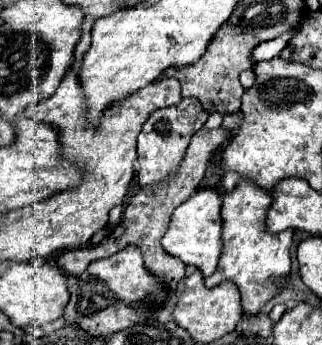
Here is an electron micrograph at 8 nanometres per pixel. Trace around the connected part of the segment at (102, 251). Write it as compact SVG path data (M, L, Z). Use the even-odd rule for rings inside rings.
M203 128L203 130L195 132L193 138L191 138L191 144L189 144L189 148L187 148L187 156L185 156L185 160L183 160L183 164L181 164L181 168L179 168L179 176L175 176L175 180L171 180L171 184L163 184L163 188L145 188L145 190L137 192L137 194L129 200L129 204L127 204L127 208L125 208L125 212L123 212L123 220L121 220L119 228L115 228L107 240L103 240L103 242L97 244L97 246L87 246L87 248L77 248L77 250L67 250L67 252L63 252L63 254L57 258L57 266L59 266L61 270L73 274L73 276L79 276L79 274L85 272L85 268L87 268L93 260L97 260L97 258L107 258L107 256L111 256L113 252L119 252L119 250L123 250L125 246L135 244L135 246L141 248L143 260L145 260L149 272L155 272L157 276L161 276L161 278L167 282L167 286L169 286L171 290L175 290L177 282L185 276L185 264L183 264L179 258L169 256L169 254L163 250L161 238L163 238L163 234L167 232L167 226L169 226L169 220L171 220L169 216L171 216L171 212L175 210L175 206L179 206L179 202L185 202L193 192L197 192L197 186L199 186L199 182L203 180L203 176L205 176L205 172L207 172L207 166L209 166L209 160L211 160L211 156L213 156L213 152L215 152L221 144L225 144L229 138L231 138L231 132L227 132L227 130L223 130L223 128L217 128L217 130L205 130L205 128Z

